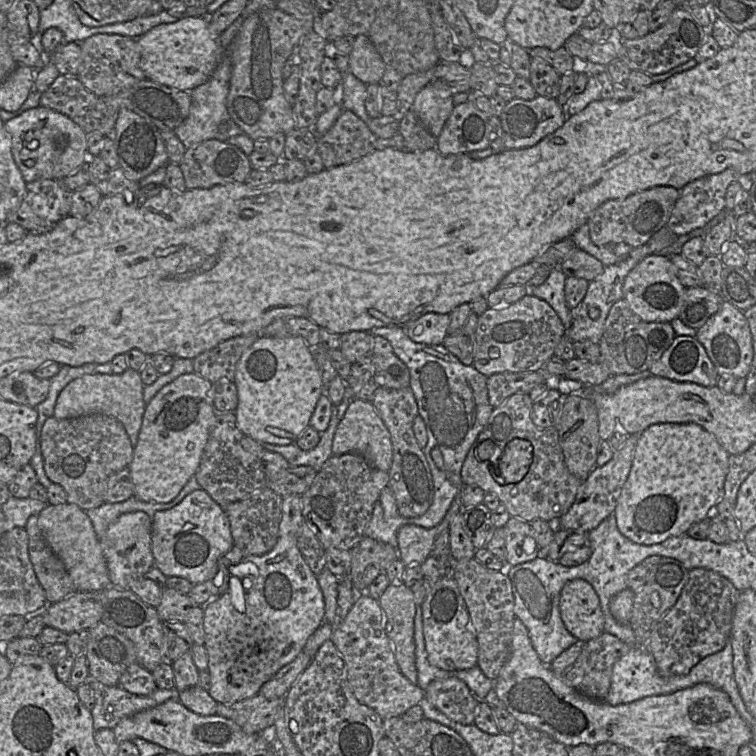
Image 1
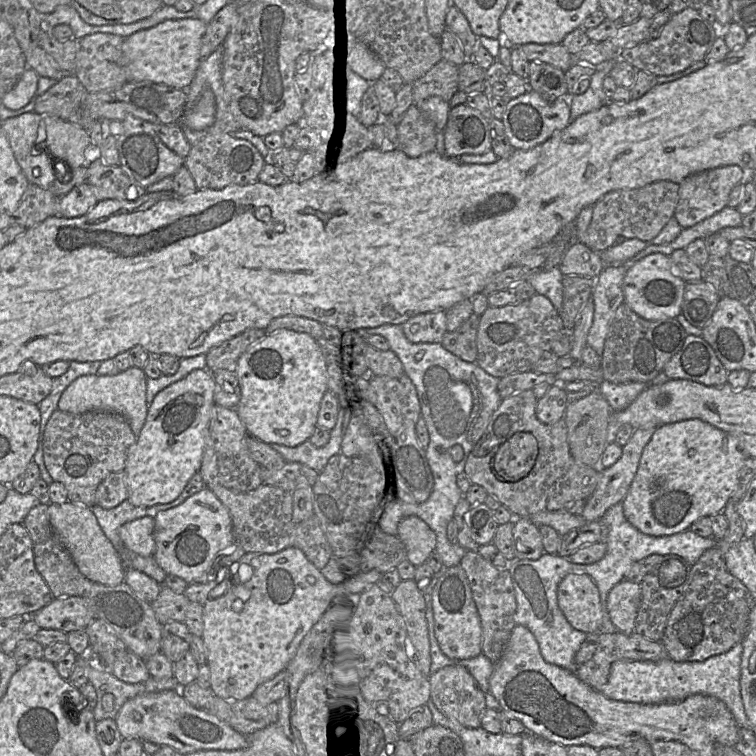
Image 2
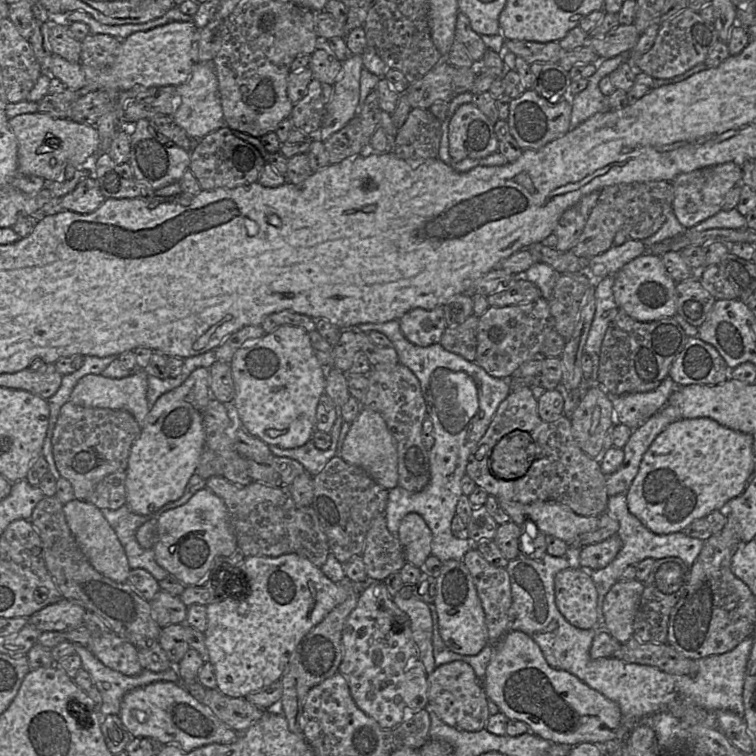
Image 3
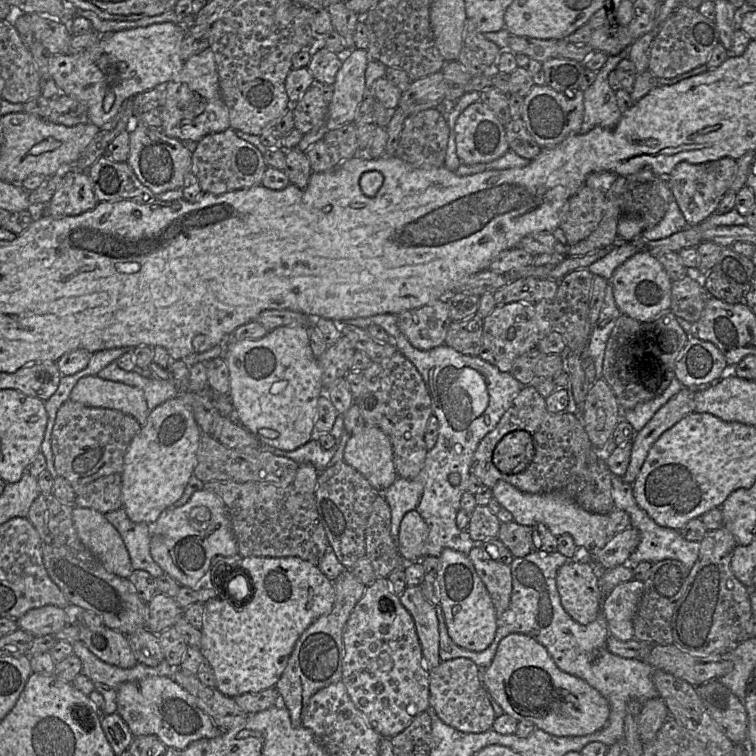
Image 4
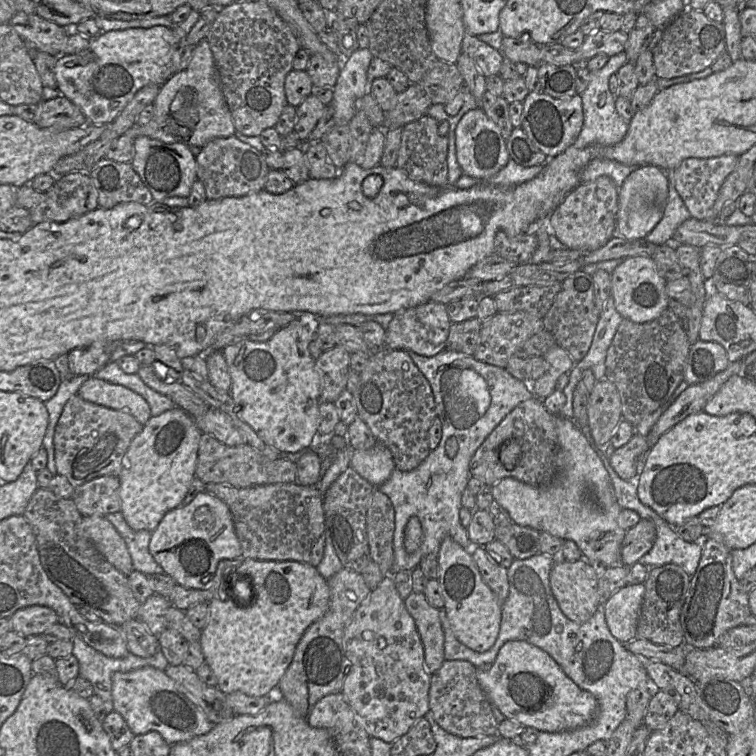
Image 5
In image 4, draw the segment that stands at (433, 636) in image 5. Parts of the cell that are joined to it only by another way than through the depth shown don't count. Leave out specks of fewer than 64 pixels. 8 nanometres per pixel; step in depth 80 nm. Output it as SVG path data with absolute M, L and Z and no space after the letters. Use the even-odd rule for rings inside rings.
M419 586L407 587L399 600L414 621L424 666L430 672L441 663L435 606L424 598Z

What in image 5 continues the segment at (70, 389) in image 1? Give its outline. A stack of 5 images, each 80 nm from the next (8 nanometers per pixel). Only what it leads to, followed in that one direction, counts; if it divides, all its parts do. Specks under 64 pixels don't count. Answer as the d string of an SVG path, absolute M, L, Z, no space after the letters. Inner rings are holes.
M90 377L77 393L82 399L132 415L143 426L151 418L147 401L138 393L119 384Z

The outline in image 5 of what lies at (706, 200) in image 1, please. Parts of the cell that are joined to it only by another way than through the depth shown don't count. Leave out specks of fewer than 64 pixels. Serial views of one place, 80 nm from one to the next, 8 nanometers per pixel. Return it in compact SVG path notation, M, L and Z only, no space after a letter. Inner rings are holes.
M733 154L711 158L690 157L673 170L676 191L682 198L691 217L699 220L709 218L709 211L714 206L722 185L735 169L738 160L739 156Z

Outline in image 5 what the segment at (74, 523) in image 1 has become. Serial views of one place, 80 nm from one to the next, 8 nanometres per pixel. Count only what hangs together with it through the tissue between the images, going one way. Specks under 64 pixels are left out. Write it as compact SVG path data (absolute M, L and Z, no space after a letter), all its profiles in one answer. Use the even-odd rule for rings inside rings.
M85 516L82 529L111 565L127 577L131 574L133 565L126 543L106 517Z

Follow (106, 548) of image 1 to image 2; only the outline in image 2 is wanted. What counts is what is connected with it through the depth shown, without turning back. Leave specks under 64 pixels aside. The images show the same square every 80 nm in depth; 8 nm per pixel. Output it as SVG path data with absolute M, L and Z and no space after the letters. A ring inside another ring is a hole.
M144 516L127 522L119 528L123 547L143 557L154 556L154 518Z

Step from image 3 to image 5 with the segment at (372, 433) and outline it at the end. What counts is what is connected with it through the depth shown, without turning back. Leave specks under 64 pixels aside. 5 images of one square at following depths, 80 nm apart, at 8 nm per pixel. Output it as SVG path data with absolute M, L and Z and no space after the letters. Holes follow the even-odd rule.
M380 442L370 449L353 451L350 467L376 488L385 483L396 468L391 451Z

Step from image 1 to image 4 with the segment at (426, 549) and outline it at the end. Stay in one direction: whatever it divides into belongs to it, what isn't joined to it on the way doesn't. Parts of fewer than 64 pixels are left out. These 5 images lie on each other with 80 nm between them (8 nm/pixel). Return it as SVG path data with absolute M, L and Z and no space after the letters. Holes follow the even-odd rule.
M415 511L407 512L400 524L398 550L405 564L421 562L429 528Z

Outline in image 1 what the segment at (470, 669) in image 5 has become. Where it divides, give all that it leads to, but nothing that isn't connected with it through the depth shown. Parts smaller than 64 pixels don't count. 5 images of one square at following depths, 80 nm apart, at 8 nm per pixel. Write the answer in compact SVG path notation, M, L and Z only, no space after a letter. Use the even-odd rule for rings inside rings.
M451 677L433 680L424 690L424 697L454 722L462 725L474 723L480 701L460 679Z

